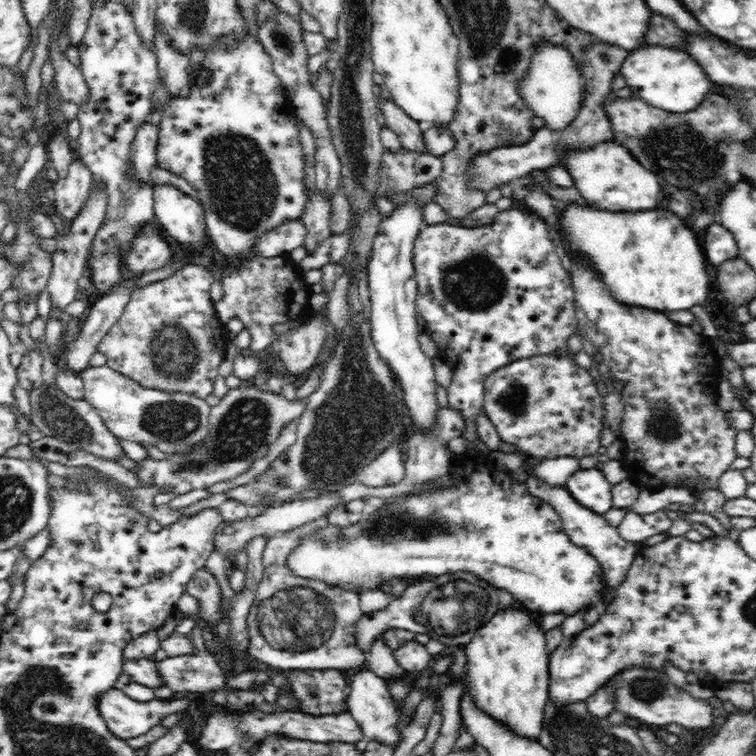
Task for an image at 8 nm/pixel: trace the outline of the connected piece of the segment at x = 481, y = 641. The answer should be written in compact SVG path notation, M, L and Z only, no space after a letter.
M522 608L498 610L466 644L469 688L475 704L518 735L539 740L543 706L549 699L549 654L538 620Z

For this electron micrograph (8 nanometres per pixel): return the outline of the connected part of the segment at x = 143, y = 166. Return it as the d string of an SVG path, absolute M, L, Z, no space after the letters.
M145 121L137 128L135 140L131 148L131 163L133 164L133 176L137 176L142 183L152 183L150 171L156 167L156 146L158 146L159 129Z

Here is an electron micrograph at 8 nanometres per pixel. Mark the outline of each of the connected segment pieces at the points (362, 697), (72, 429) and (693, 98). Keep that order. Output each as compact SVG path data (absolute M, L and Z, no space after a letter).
M367 668L354 670L354 680L350 680L350 695L347 705L348 712L361 728L367 741L375 740L392 748L400 744L400 736L402 736L402 731L398 729L400 715L398 715L397 704L390 695L386 679L379 678Z
M42 384L29 392L29 402L31 423L45 436L54 436L59 440L77 444L87 452L115 462L125 454L118 437L108 430L96 409L85 398L76 400L58 387Z
M644 43L641 47L628 50L627 56L619 68L621 76L633 94L640 96L647 104L666 110L667 112L690 112L702 104L709 95L713 82L708 79L705 70L684 49L664 47L658 43Z

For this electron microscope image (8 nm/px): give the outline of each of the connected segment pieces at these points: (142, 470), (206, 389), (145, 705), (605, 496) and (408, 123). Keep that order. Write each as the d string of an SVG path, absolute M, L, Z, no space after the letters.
M252 384L238 386L228 392L209 410L209 433L189 451L172 453L166 460L146 458L138 462L136 478L142 486L170 488L172 494L186 494L196 488L208 488L218 482L234 480L244 474L252 462L268 454L270 444L280 436L282 428L302 416L306 400L286 399L282 393L260 390Z
M188 264L170 278L132 290L120 318L98 343L97 351L106 355L106 366L144 388L194 393L200 399L208 399L226 345L232 340L215 315L210 298L214 281L206 267Z
M111 688L98 700L98 711L112 734L118 738L136 738L146 734L160 721L177 712L185 712L190 705L186 698L171 701L150 700L137 702L122 689Z
M595 466L576 469L567 478L564 487L578 504L603 515L613 508L612 485L600 468Z
M384 96L377 98L378 109L386 119L387 127L399 136L399 143L406 151L428 153L424 145L423 132L402 108L395 105L392 99L386 100Z

